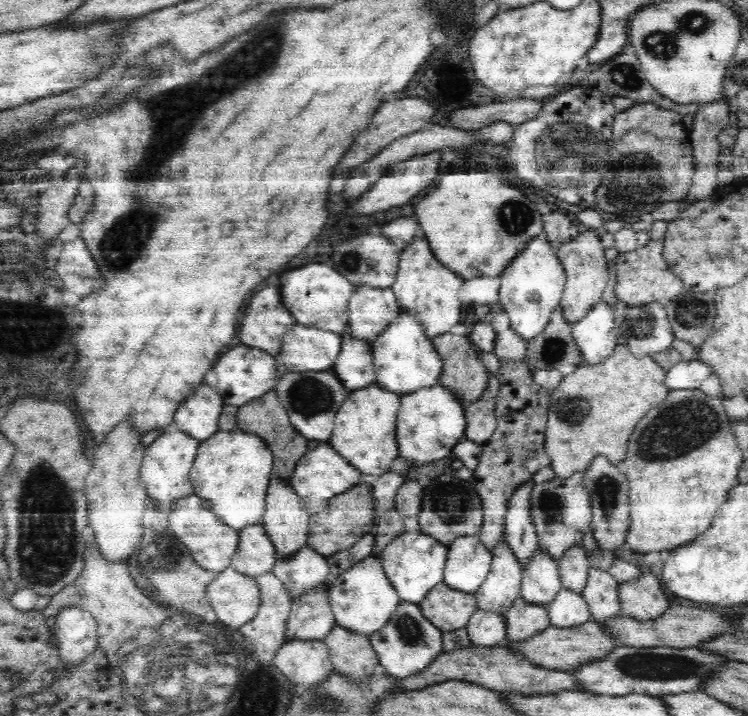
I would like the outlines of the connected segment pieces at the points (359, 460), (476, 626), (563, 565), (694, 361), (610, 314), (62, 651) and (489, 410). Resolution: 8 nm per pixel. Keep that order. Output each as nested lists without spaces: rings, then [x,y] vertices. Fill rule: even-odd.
[[[378,384],[351,391],[335,416],[334,430],[327,441],[336,452],[355,466],[364,478],[375,479],[388,472],[399,456],[396,421],[400,395],[378,387]]]
[[[477,608],[466,628],[468,638],[474,646],[502,646],[502,642],[506,640],[506,619],[498,611],[482,611]]]
[[[581,545],[572,546],[560,558],[559,571],[561,587],[582,594],[588,580],[589,559],[586,550]]]
[[[695,356],[667,370],[663,384],[672,390],[699,389],[702,381],[712,376],[712,373],[710,366]]]
[[[600,301],[592,310],[572,326],[572,337],[582,351],[580,365],[593,365],[602,362],[613,353],[618,345],[618,325],[620,305],[610,305]]]
[[[67,606],[60,609],[56,617],[56,624],[52,629],[58,639],[58,650],[61,667],[73,667],[79,665],[84,657],[91,655],[98,647],[98,624],[95,618],[83,608]]]
[[[489,373],[487,389],[475,403],[465,406],[466,438],[474,442],[485,443],[495,431],[497,422],[495,417],[496,397],[500,390],[500,381]]]

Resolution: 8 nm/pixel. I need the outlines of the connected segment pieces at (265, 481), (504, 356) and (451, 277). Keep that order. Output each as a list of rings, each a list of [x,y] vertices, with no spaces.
[[[218,430],[210,438],[204,439],[198,447],[198,452],[189,474],[193,494],[208,500],[211,509],[221,521],[238,532],[246,526],[262,524],[273,461],[272,451],[255,434],[238,430]]]
[[[505,311],[502,312],[502,316],[504,316],[500,320],[502,332],[496,336],[493,353],[500,362],[525,360],[528,341],[511,328],[510,319]]]
[[[417,236],[401,252],[397,277],[391,289],[396,295],[401,311],[418,317],[426,337],[432,340],[447,333],[452,326],[460,322],[462,304],[458,291],[464,281],[459,274],[442,265],[432,253],[429,242],[425,238]]]

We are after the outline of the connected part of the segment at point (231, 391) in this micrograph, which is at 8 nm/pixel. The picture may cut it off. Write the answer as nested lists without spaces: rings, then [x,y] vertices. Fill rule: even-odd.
[[[236,346],[228,350],[224,356],[217,359],[216,366],[213,367],[217,376],[218,392],[224,404],[241,407],[274,390],[279,382],[276,377],[276,359],[264,350],[256,350],[248,346]]]

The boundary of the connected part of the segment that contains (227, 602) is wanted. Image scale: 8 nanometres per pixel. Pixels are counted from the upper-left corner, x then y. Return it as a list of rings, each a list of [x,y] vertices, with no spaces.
[[[228,566],[222,572],[215,573],[215,577],[207,586],[207,599],[218,616],[218,623],[228,628],[234,626],[236,630],[248,624],[256,616],[261,603],[260,593],[257,580],[254,577],[244,575],[232,566]]]

